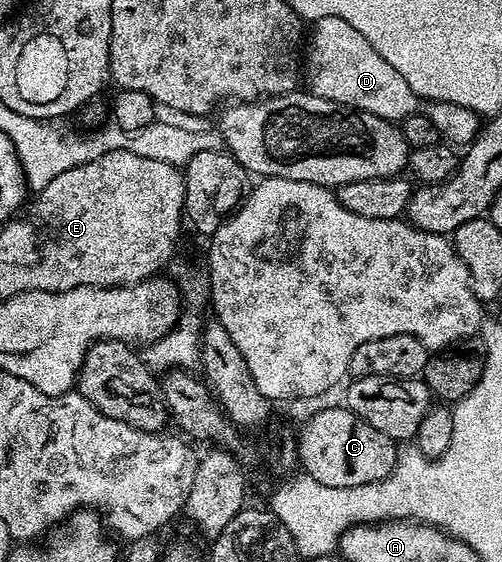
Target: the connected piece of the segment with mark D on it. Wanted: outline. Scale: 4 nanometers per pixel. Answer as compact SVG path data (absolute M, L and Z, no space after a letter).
M325 17L313 22L311 29L314 30L311 33L309 30L308 44L304 49L304 81L305 84L306 81L310 84L307 85L309 92L315 93L320 99L328 99L343 109L371 113L395 123L419 112L420 98L412 91L412 87L408 87L404 75L400 75L400 71L396 71L396 67L392 67L392 63L388 63L388 59L384 59L384 55L380 55L380 51L376 51L372 43L368 43L368 39L364 39L364 35L360 35L360 31L352 27L352 23L344 23L344 19L339 17Z

